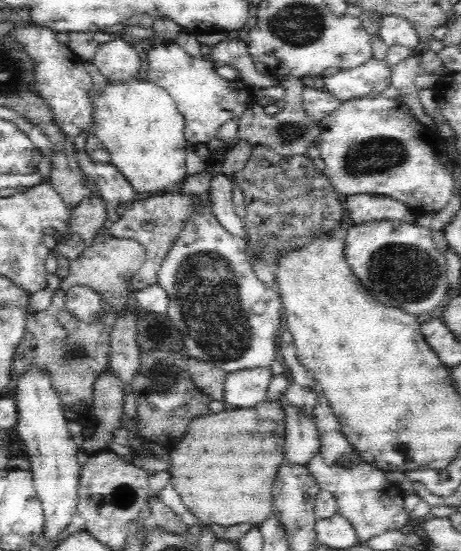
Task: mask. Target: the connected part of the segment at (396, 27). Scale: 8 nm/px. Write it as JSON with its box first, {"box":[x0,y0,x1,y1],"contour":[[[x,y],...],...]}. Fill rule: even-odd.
{"box":[378,16,420,53],"contour":[[[384,16],[381,19],[378,33],[386,47],[402,45],[402,47],[407,47],[417,53],[416,47],[420,43],[419,37],[417,36],[417,31],[408,20],[398,16]]]}

